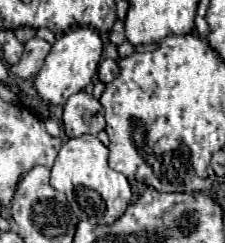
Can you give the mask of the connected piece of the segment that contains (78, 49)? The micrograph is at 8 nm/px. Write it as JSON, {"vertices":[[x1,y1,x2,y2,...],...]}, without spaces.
{"vertices":[[90,27,70,31,70,33,62,35,60,39,56,39,50,53,46,55,42,69,34,77,34,89,40,95,40,99,44,103,62,107,70,95,82,91,98,71,98,63,102,59,102,47,104,45,102,45,100,35]]}

